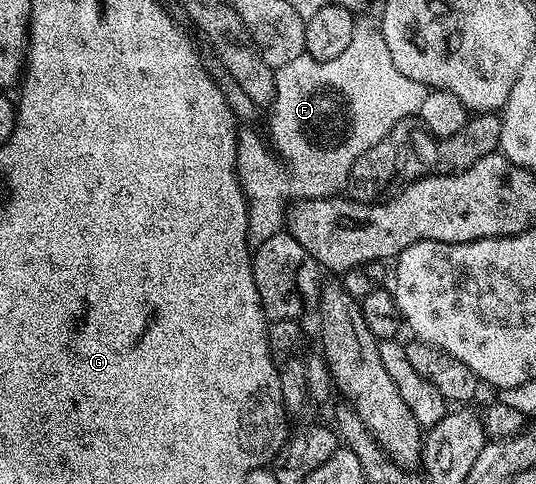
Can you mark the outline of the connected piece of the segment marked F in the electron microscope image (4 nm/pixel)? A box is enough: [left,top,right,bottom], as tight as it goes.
[238,18,428,245]

